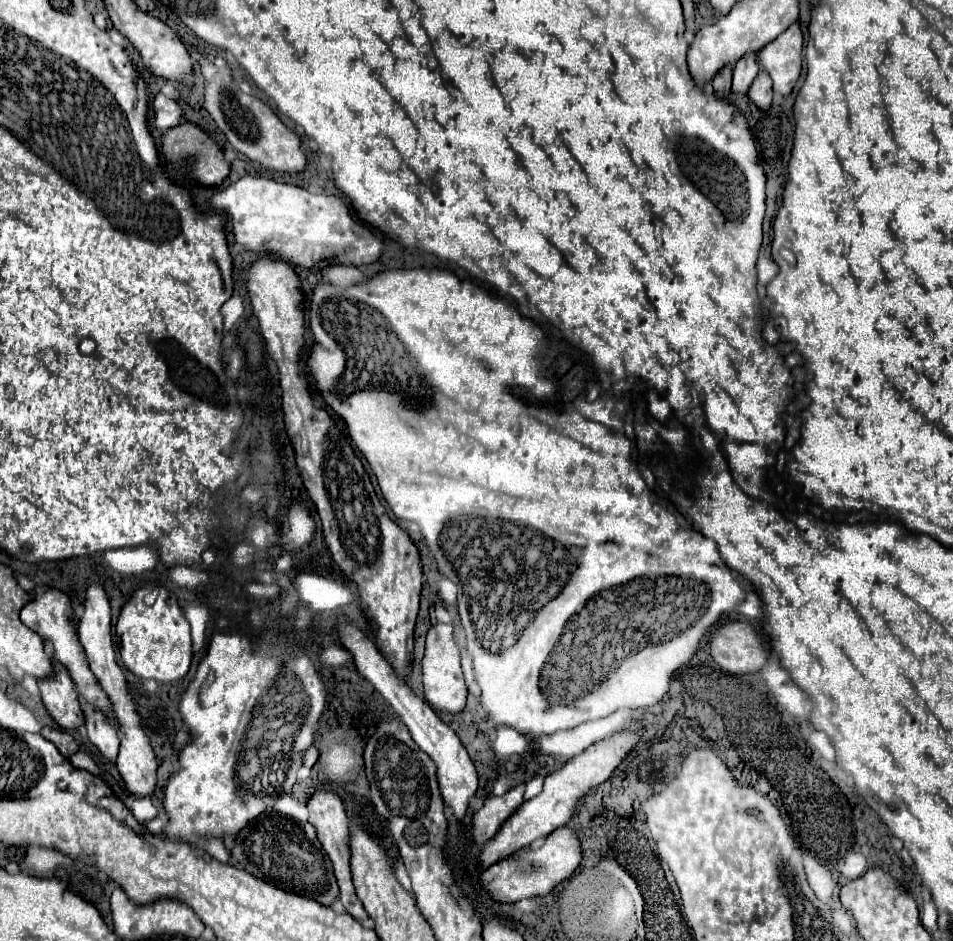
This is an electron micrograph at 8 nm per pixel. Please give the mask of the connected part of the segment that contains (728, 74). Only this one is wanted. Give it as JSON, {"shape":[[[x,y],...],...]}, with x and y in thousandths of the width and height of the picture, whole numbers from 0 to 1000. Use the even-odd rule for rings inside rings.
{"shape":[[[760,70],[758,77],[753,77],[747,85],[747,94],[751,100],[764,102],[766,100],[766,89],[768,89],[768,72],[770,70]]]}

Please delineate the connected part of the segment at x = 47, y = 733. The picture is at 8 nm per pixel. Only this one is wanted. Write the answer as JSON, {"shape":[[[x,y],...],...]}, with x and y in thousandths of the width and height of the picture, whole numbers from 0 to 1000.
{"shape":[[[48,772],[42,780],[44,780],[48,786],[57,789],[59,795],[63,797],[63,801],[69,803],[69,806],[73,806],[73,803],[82,797],[82,793],[78,791],[78,784],[76,784],[71,778],[63,776],[63,774],[50,774],[50,772]]]}

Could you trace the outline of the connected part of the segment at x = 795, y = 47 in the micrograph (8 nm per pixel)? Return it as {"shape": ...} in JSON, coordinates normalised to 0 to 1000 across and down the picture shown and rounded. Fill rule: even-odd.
{"shape":[[[833,23],[825,34],[812,40],[810,47],[797,53],[797,72],[804,74],[812,87],[812,96],[829,100],[842,77],[844,38],[839,26]]]}

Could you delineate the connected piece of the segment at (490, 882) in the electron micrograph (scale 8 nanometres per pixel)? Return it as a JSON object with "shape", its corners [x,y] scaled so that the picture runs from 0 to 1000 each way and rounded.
{"shape":[[[586,880],[577,888],[573,888],[571,897],[552,905],[546,903],[546,912],[531,912],[514,920],[506,927],[504,939],[512,948],[512,952],[520,959],[544,959],[548,954],[560,954],[560,952],[573,952],[586,937],[598,933],[609,918],[609,893],[598,880]]]}

